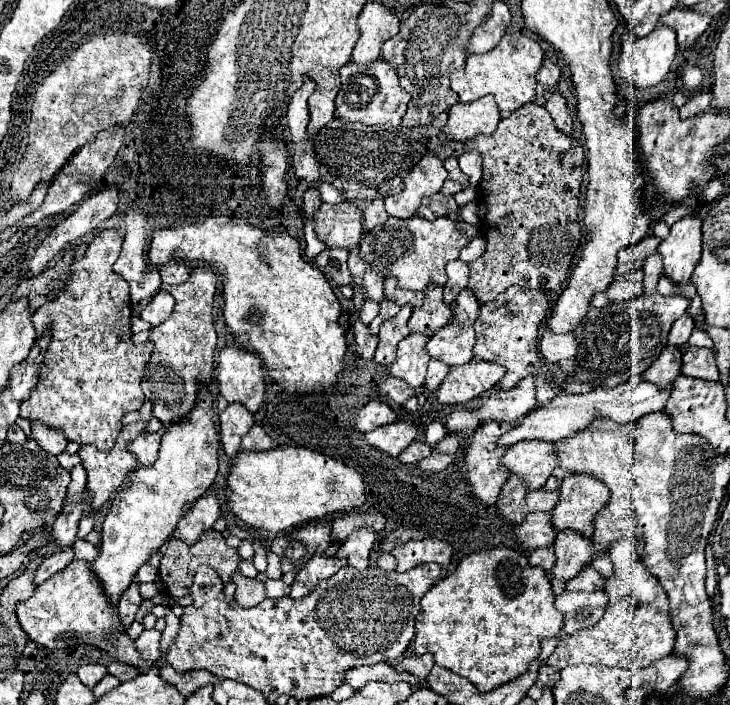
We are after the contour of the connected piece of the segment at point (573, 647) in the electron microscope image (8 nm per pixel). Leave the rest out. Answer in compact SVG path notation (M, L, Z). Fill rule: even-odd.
M621 538L609 546L613 576L605 582L603 588L609 596L603 620L599 620L589 630L581 630L575 632L573 636L561 638L555 652L547 660L549 666L561 670L571 664L587 662L587 664L639 670L673 652L675 632L669 620L667 594L661 588L659 580L653 574L649 574L649 570L643 566L641 560L635 558L635 552L637 552L637 542L631 538Z

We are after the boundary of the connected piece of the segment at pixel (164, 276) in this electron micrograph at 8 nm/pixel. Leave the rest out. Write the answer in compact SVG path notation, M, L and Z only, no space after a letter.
M175 262L175 264L165 264L161 270L161 280L165 284L181 284L189 278L189 268L183 262Z

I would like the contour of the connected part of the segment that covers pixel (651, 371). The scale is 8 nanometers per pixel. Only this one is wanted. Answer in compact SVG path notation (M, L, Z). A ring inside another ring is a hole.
M665 346L661 356L646 370L646 380L659 386L673 382L681 374L682 357L679 348Z

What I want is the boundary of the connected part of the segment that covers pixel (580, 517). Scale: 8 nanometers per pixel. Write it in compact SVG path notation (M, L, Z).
M571 474L559 484L559 502L551 510L555 530L571 528L583 538L593 538L593 516L607 504L609 490L597 478Z

